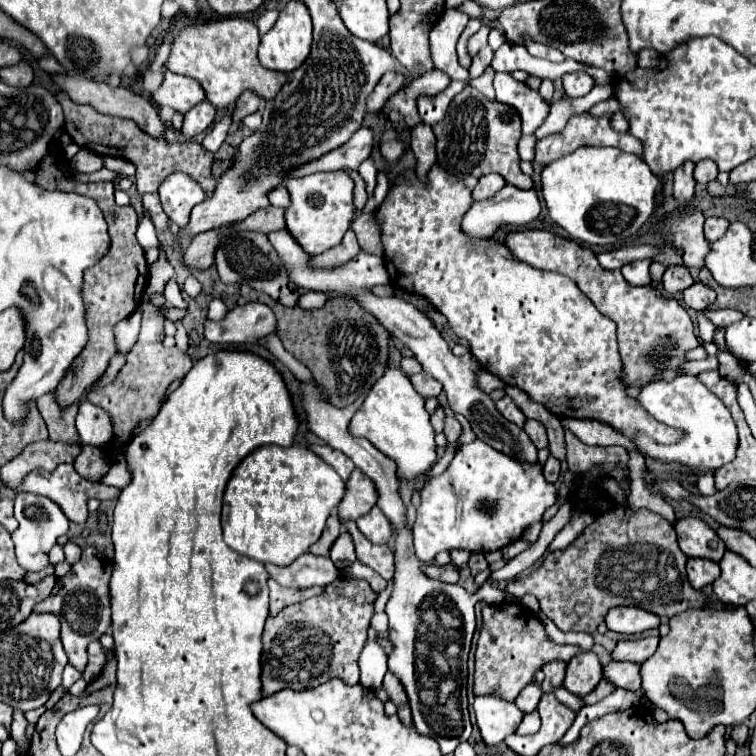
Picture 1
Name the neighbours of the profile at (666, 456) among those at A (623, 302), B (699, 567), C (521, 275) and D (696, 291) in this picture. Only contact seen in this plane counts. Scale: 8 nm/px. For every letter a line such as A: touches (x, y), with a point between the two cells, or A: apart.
A: touches (671, 379)
B: apart
C: touches (658, 422)
D: apart

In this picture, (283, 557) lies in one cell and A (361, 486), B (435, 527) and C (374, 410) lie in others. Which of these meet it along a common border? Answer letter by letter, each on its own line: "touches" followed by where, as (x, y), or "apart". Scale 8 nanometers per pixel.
A: touches (342, 497)
B: apart
C: apart

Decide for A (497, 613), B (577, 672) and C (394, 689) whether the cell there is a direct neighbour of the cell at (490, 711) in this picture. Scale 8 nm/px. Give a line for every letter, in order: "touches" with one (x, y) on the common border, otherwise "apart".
A: touches (496, 694)
B: apart
C: apart

